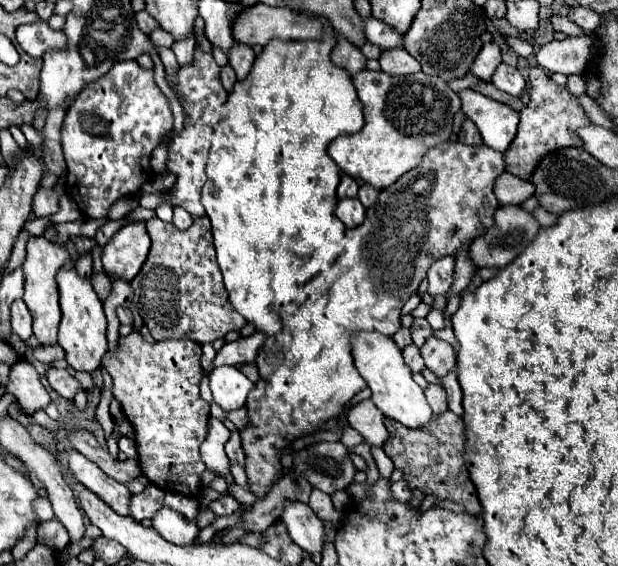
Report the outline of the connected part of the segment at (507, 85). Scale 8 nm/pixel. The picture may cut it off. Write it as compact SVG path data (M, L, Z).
M502 63L496 69L496 73L492 75L492 83L500 91L506 91L506 93L510 93L514 97L520 97L524 93L524 87L526 87L526 81L520 75L520 71L516 67L512 67L512 65L506 65L506 63Z

